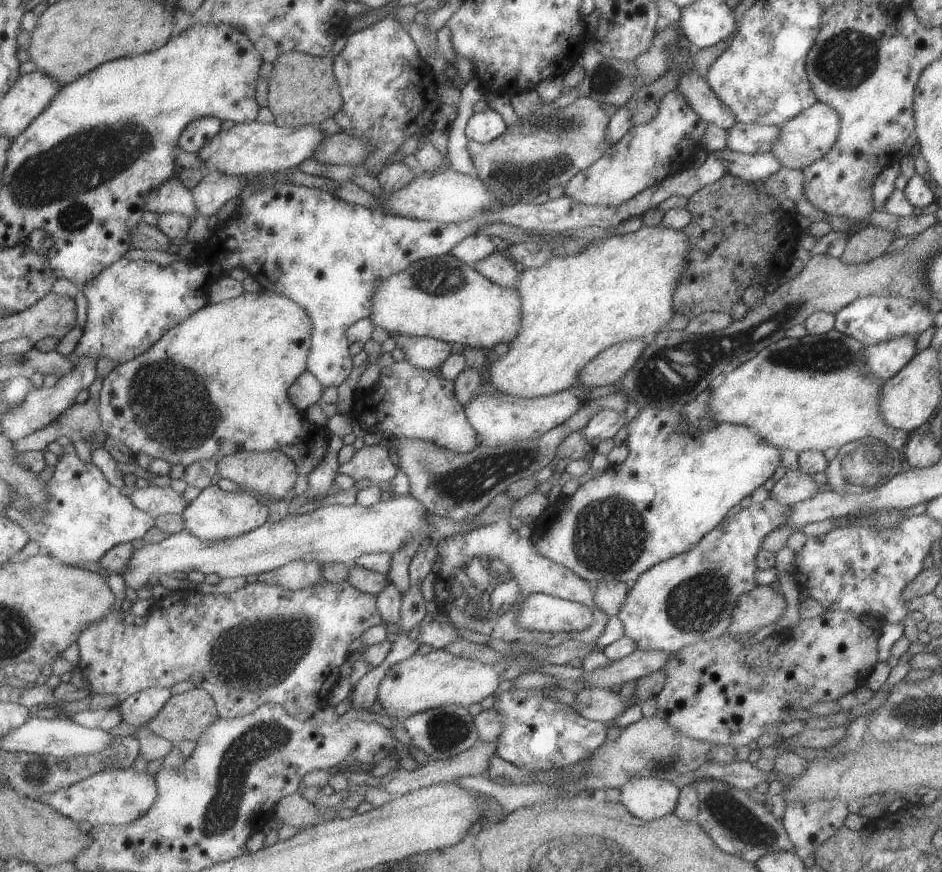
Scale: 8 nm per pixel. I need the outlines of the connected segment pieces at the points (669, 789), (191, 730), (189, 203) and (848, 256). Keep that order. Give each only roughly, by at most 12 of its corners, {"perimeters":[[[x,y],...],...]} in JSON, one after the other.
{"perimeters":[[[631,778],[619,803],[643,822],[674,813],[673,782]],[[194,687],[173,695],[145,726],[177,746],[198,742],[220,720],[217,702]],[[179,174],[145,200],[147,211],[158,216],[199,215],[193,192]],[[879,226],[849,236],[839,257],[863,264],[882,253],[895,236]]]}

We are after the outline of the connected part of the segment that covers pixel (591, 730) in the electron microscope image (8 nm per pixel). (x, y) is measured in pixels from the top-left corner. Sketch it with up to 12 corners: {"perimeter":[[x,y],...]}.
{"perimeter":[[543,690],[496,692],[495,753],[527,772],[585,760],[643,717],[589,721]]}

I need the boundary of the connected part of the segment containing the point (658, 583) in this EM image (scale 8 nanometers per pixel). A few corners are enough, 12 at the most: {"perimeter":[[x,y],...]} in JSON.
{"perimeter":[[773,498],[721,520],[630,585],[637,649],[728,632],[754,559],[785,524]]}

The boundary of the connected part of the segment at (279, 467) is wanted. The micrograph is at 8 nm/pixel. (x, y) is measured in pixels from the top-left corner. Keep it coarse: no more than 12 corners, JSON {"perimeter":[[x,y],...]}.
{"perimeter":[[277,450],[219,460],[218,478],[284,498],[298,476]]}

